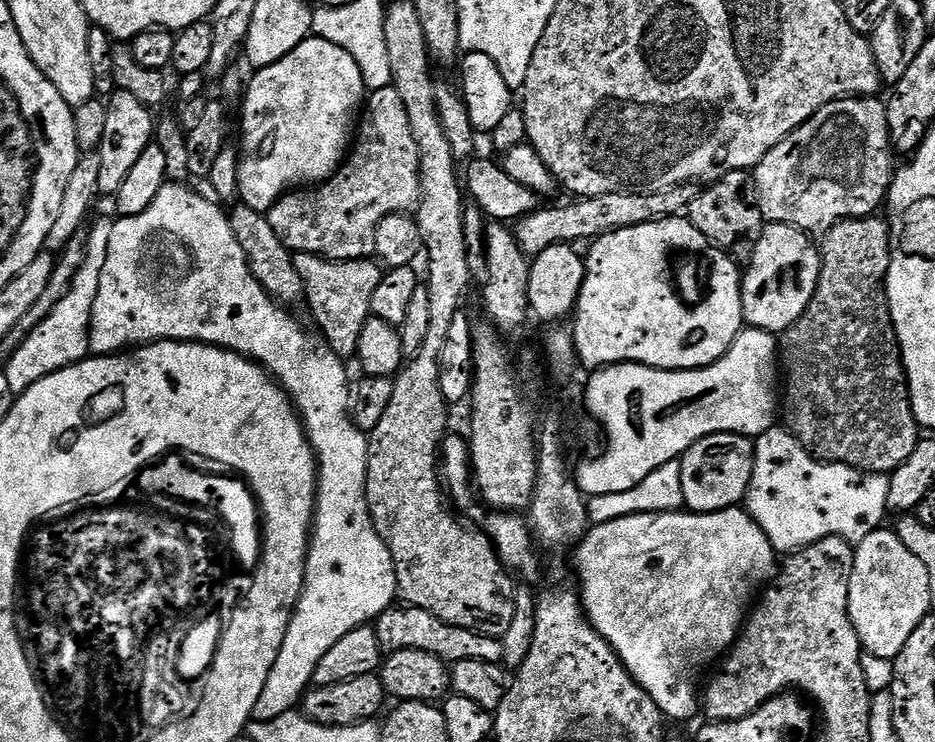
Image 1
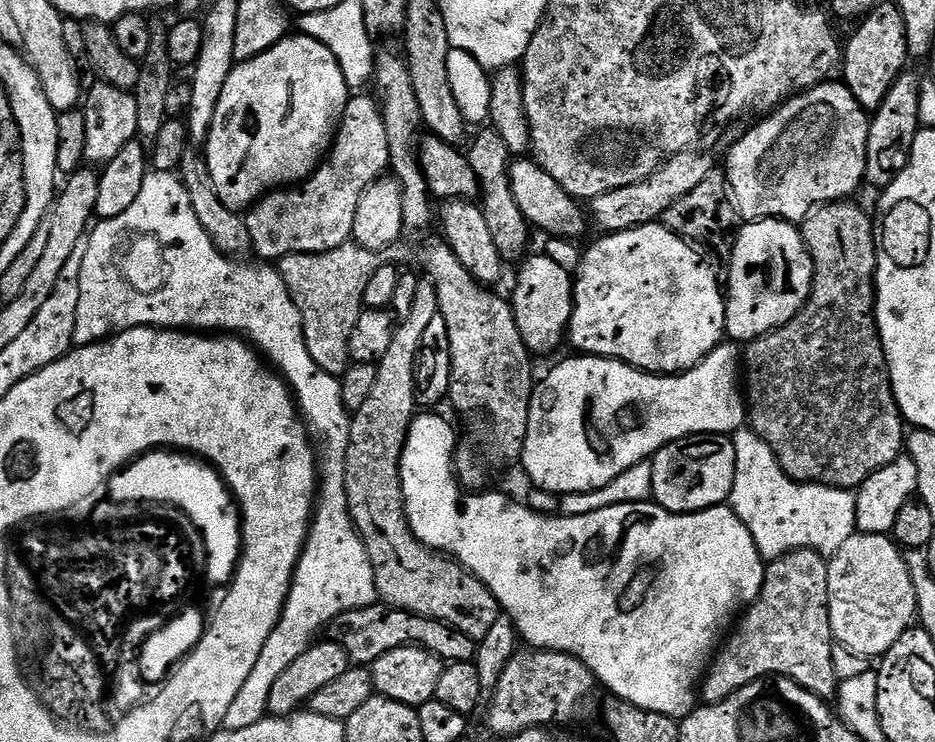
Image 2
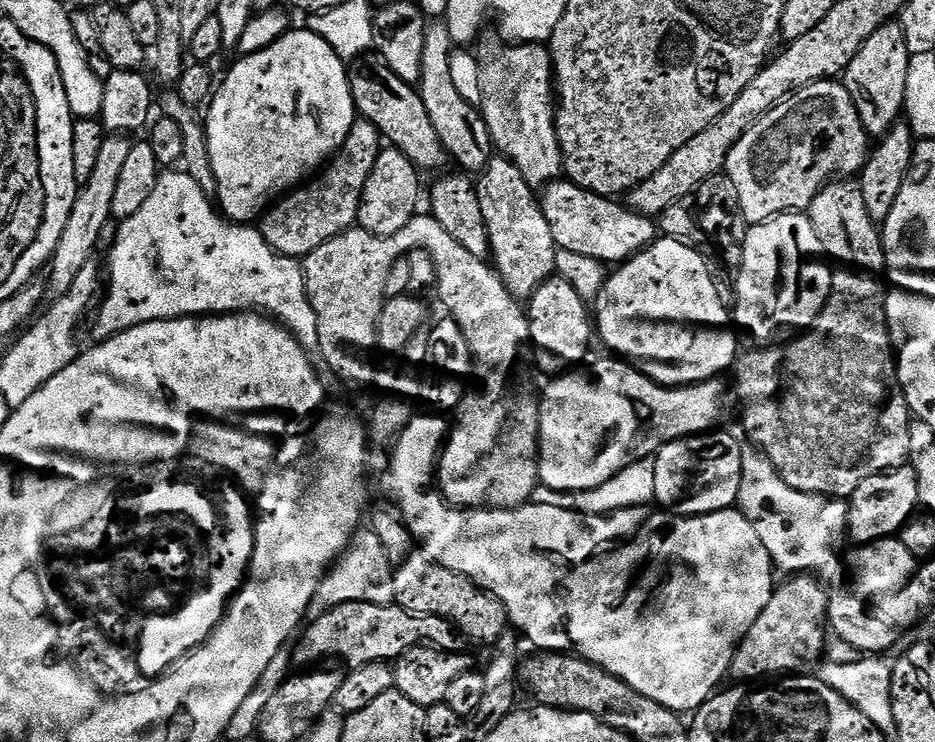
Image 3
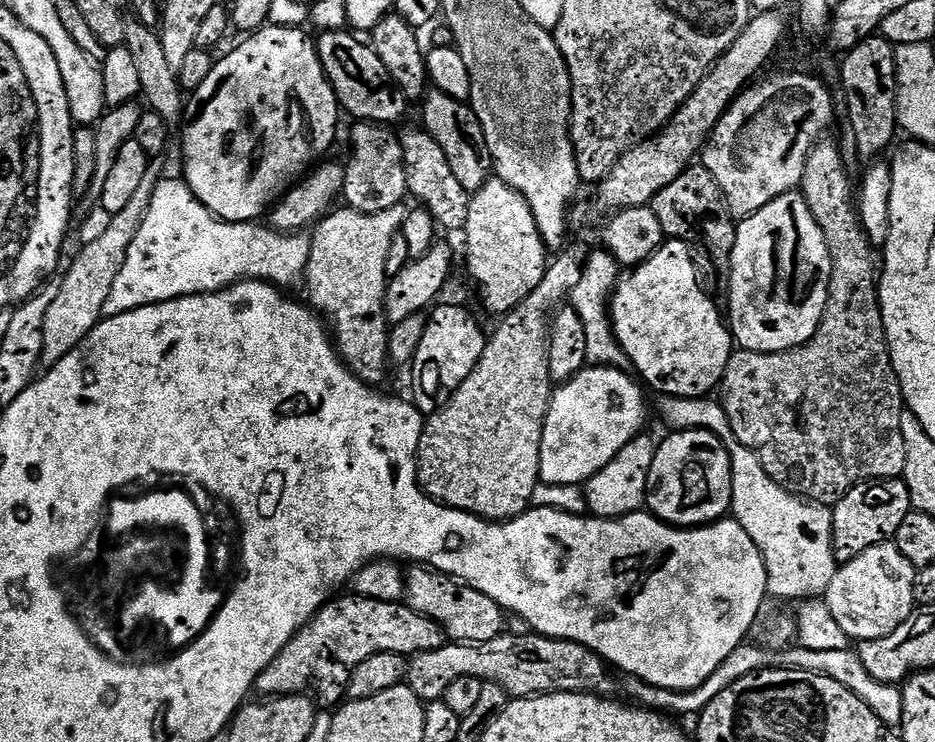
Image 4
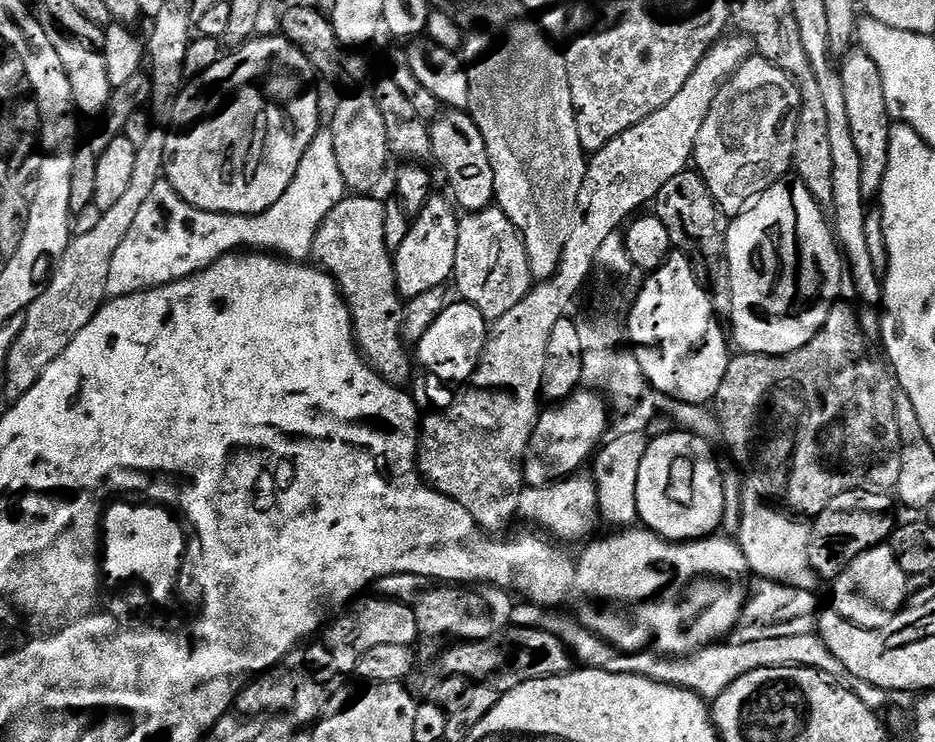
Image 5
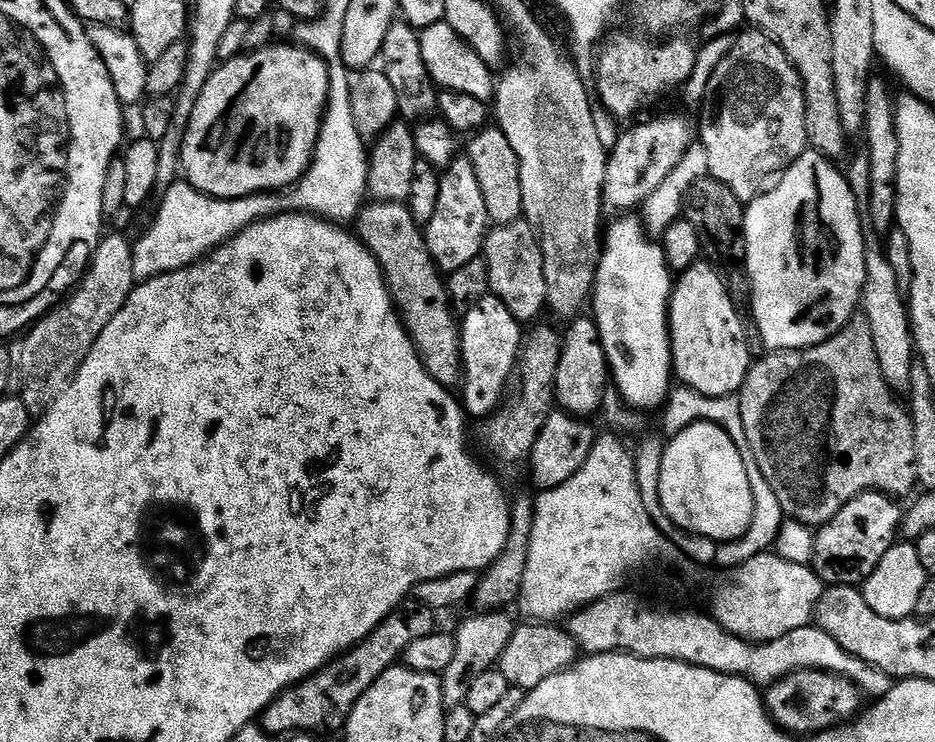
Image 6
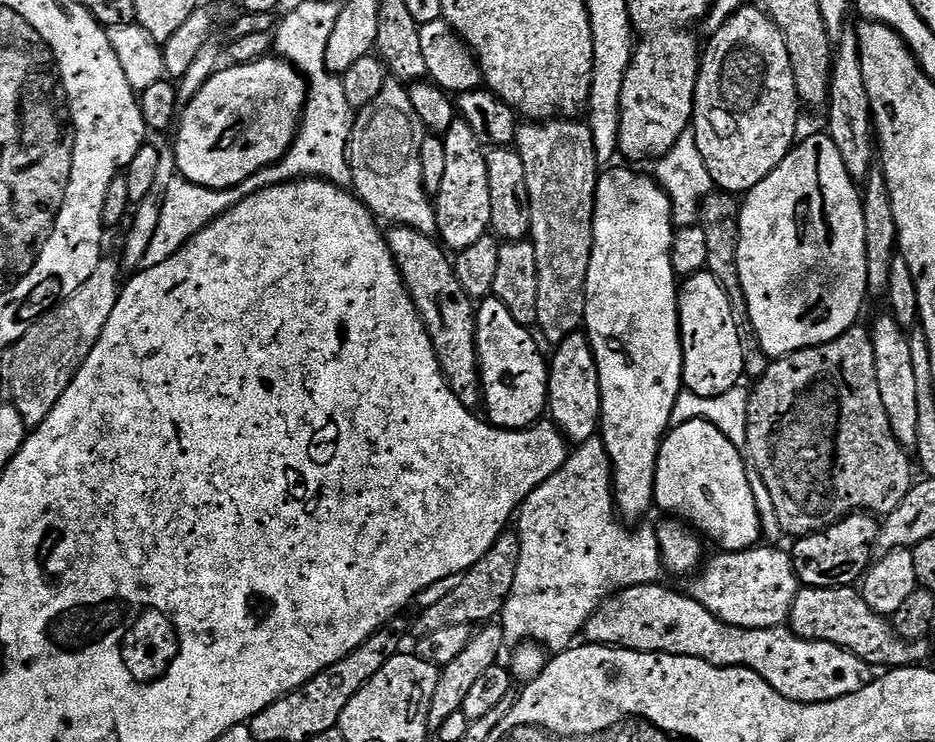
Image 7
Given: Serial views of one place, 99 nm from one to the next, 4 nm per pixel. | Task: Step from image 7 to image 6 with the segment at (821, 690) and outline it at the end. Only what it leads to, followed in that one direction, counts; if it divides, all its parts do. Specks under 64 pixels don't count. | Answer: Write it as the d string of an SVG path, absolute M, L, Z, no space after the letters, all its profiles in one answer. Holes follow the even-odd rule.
M818 626L799 628L782 638L772 640L768 644L752 642L752 652L760 652L760 686L771 686L783 676L792 672L830 672L833 676L843 676L851 684L855 684L865 697L879 698L892 688L893 677L887 676L873 664L862 662L862 658L850 655L830 634L826 634Z

